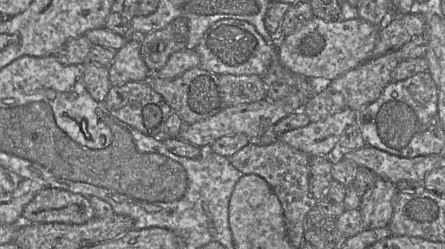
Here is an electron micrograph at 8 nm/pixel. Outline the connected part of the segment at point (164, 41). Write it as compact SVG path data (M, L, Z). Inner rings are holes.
M177 18L165 28L138 36L141 56L151 73L157 73L174 52L185 49L188 40L188 24L185 18Z

